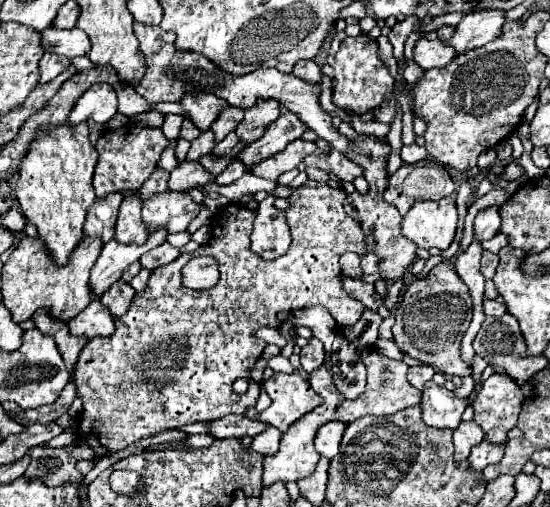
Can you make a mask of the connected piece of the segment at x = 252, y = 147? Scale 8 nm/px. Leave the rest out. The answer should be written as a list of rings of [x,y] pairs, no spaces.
[[[285,112],[281,114],[279,120],[275,120],[275,124],[271,124],[271,128],[267,128],[263,138],[255,140],[253,144],[247,144],[247,148],[233,154],[233,158],[241,160],[247,168],[251,168],[261,160],[281,152],[289,142],[301,138],[303,132],[305,132],[305,124],[291,112]]]

